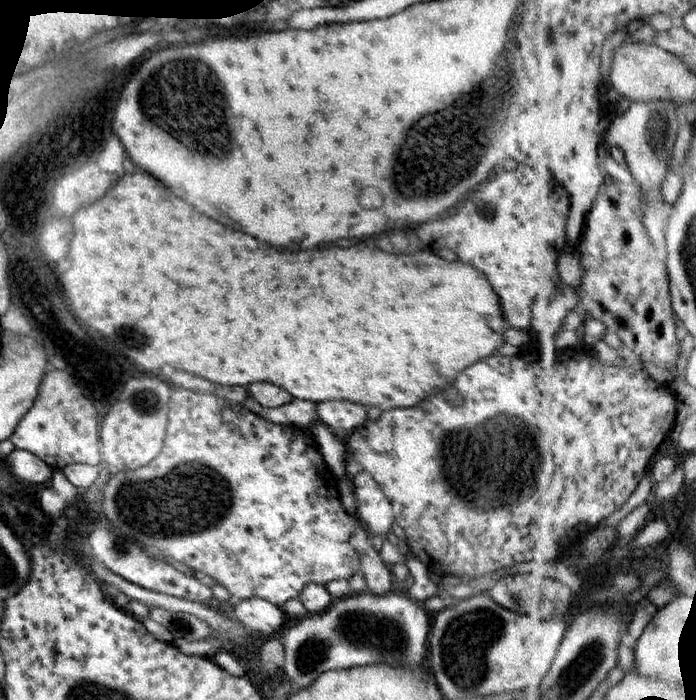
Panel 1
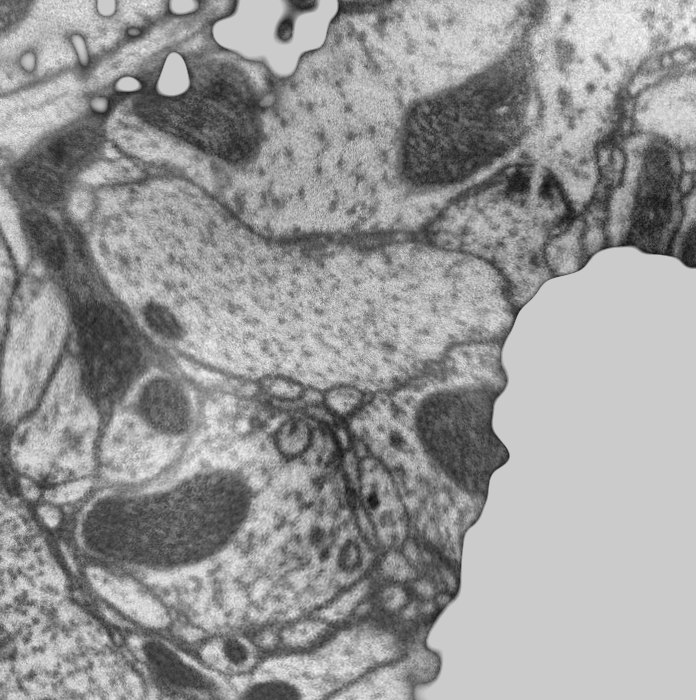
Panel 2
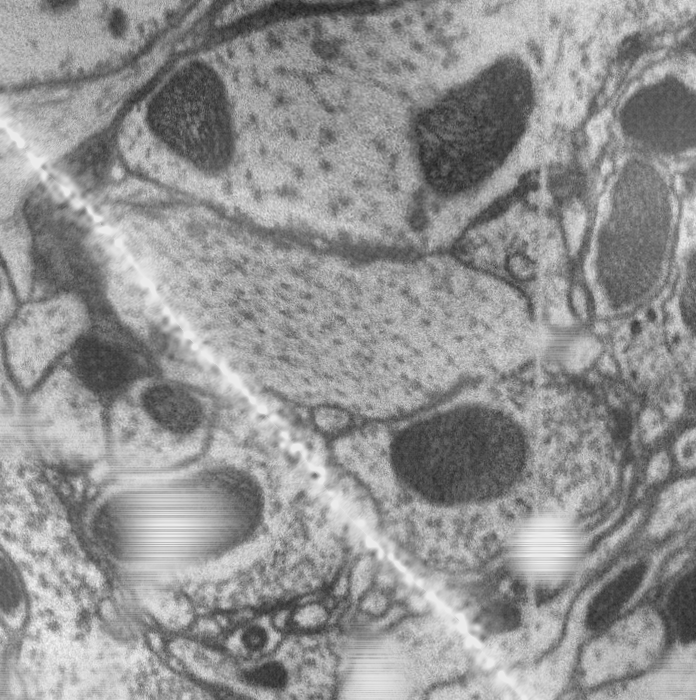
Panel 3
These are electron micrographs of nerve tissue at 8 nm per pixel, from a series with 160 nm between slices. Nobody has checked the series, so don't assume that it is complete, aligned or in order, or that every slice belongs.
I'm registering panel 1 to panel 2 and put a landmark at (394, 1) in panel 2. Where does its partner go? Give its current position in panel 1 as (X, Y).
(391, 13)

